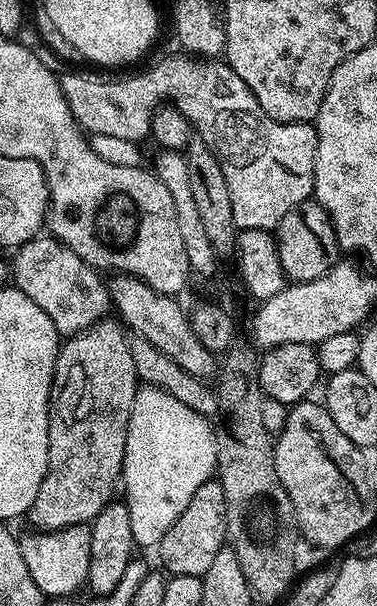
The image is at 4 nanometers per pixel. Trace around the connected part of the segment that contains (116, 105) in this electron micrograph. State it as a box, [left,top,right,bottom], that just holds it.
[60,55,318,230]

